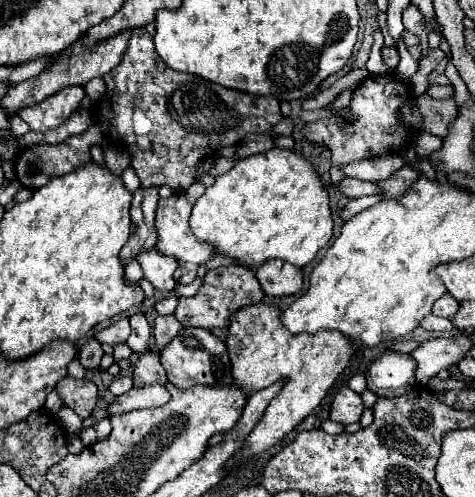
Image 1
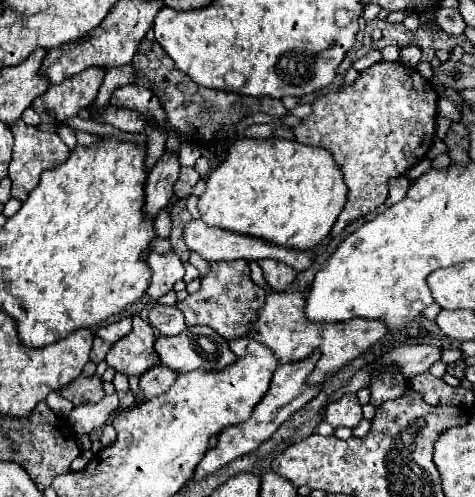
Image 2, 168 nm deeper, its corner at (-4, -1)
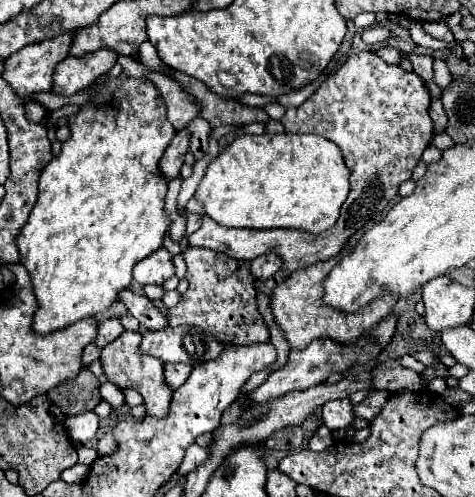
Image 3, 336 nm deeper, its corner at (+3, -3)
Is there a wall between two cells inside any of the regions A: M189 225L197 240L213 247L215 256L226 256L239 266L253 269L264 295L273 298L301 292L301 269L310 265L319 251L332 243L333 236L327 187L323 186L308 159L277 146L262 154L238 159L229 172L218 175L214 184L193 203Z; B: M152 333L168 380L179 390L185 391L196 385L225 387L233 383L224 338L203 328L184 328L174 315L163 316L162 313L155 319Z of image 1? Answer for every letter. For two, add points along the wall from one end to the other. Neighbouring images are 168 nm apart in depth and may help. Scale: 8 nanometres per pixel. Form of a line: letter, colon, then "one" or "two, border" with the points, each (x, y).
A: two, border (301, 268), (288, 261), (272, 258), (261, 263), (254, 270)
B: two, border (183, 327), (171, 340), (159, 351)

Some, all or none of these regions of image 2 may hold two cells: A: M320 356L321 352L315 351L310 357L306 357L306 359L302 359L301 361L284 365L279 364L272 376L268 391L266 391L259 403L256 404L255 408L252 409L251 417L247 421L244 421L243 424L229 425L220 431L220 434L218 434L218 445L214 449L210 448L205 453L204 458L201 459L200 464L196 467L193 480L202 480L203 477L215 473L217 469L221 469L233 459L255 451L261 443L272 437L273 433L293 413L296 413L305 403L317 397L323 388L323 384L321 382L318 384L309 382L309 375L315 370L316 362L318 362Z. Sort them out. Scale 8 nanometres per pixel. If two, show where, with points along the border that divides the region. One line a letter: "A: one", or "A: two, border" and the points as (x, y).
A: one

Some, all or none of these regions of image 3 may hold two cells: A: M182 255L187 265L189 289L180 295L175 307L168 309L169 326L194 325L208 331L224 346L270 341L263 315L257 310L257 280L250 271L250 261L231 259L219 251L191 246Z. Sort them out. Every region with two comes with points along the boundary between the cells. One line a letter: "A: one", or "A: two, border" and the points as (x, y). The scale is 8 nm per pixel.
A: one

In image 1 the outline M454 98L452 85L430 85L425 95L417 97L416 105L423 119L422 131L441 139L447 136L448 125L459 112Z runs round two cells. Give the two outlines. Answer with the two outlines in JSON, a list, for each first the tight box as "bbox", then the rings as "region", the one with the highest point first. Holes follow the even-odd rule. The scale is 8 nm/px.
[{"bbox":[425,85,453,99],"region":[[[430,85],[425,91],[425,95],[430,96],[432,99],[442,99],[453,95],[452,85]]]},{"bbox":[416,95,459,139],"region":[[[428,95],[417,97],[416,105],[423,119],[422,131],[430,132],[441,139],[447,136],[448,125],[459,112],[454,98],[454,95],[442,99],[432,99]]]}]

